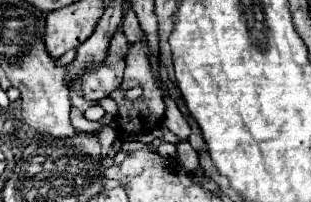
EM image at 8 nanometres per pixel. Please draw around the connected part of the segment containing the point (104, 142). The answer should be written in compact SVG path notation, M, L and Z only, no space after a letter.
M107 125L107 127L103 127L101 131L95 131L93 135L95 135L95 137L98 137L101 143L102 157L106 157L109 149L111 148L111 145L113 145L113 141L117 139L117 133L115 133L115 129Z

